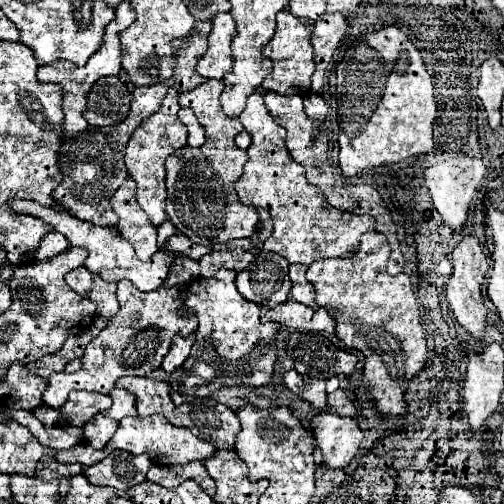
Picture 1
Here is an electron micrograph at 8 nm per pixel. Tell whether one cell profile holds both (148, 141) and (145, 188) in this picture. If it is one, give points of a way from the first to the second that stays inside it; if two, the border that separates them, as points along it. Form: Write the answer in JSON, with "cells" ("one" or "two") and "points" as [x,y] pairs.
{"cells":"one","points":[[147,156],[139,179]]}

